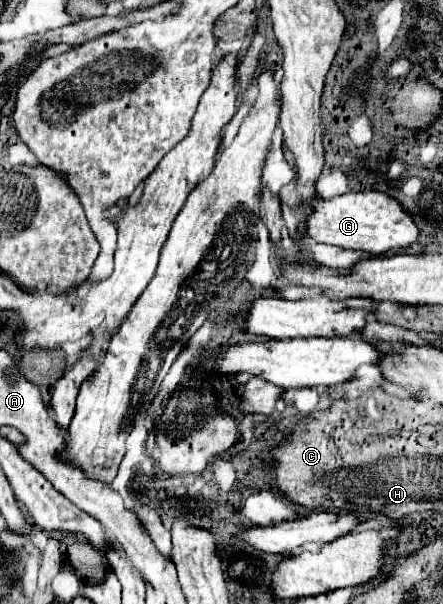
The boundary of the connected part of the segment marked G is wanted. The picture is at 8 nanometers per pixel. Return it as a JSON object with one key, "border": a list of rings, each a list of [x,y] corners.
{"border":[[[359,191],[345,193],[333,199],[311,199],[309,207],[313,209],[307,217],[305,237],[315,243],[335,245],[343,249],[367,251],[373,255],[381,255],[393,249],[409,247],[417,241],[419,231],[411,217],[401,209],[397,201],[379,191]]]}

